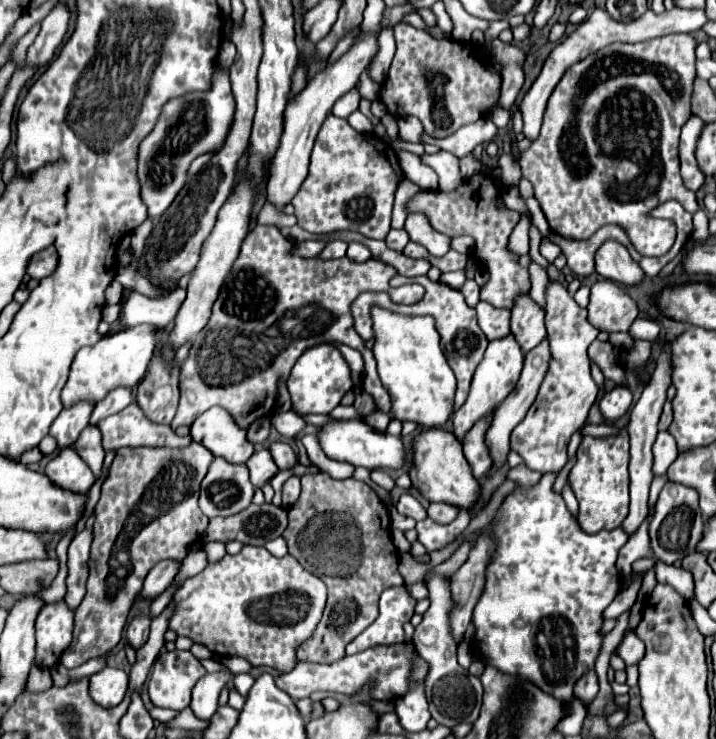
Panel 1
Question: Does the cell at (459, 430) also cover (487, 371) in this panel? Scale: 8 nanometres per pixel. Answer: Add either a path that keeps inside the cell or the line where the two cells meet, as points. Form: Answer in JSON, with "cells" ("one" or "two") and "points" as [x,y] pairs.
{"cells":"one","points":[[472,402]]}

